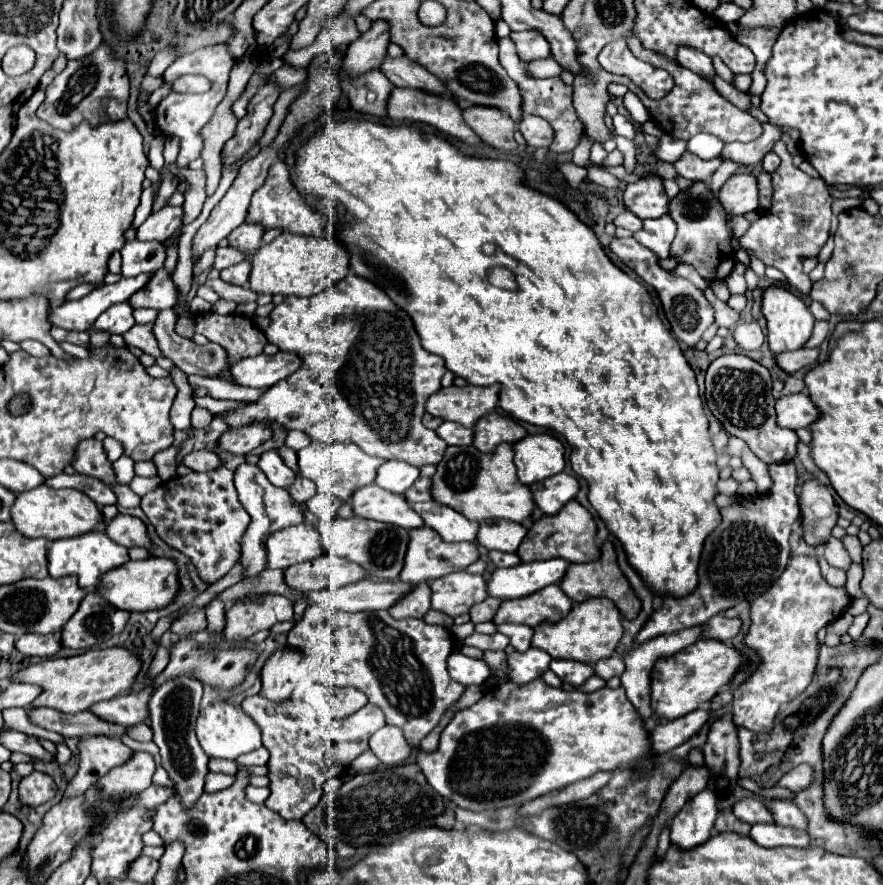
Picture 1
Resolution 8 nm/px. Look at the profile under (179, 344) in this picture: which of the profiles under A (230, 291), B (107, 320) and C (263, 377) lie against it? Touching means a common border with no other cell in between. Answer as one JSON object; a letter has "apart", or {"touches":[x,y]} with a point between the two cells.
{"A":"apart","B":"apart","C":{"touches":[231,372]}}

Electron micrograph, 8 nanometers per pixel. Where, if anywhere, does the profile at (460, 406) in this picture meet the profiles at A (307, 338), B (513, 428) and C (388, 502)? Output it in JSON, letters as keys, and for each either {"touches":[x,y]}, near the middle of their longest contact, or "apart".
{"A":{"touches":[428,398]},"B":{"touches":[482,416]},"C":"apart"}

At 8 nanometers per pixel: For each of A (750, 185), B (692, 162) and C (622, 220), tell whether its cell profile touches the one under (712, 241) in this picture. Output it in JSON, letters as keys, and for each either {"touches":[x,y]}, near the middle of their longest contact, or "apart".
{"A":{"touches":[722,206]},"B":{"touches":[701,180]},"C":"apart"}

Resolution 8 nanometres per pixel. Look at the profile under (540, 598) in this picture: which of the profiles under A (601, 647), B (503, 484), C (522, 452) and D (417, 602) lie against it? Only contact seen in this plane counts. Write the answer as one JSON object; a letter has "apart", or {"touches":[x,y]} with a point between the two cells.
{"A":{"touches":[554,621]},"B":"apart","C":"apart","D":"apart"}

